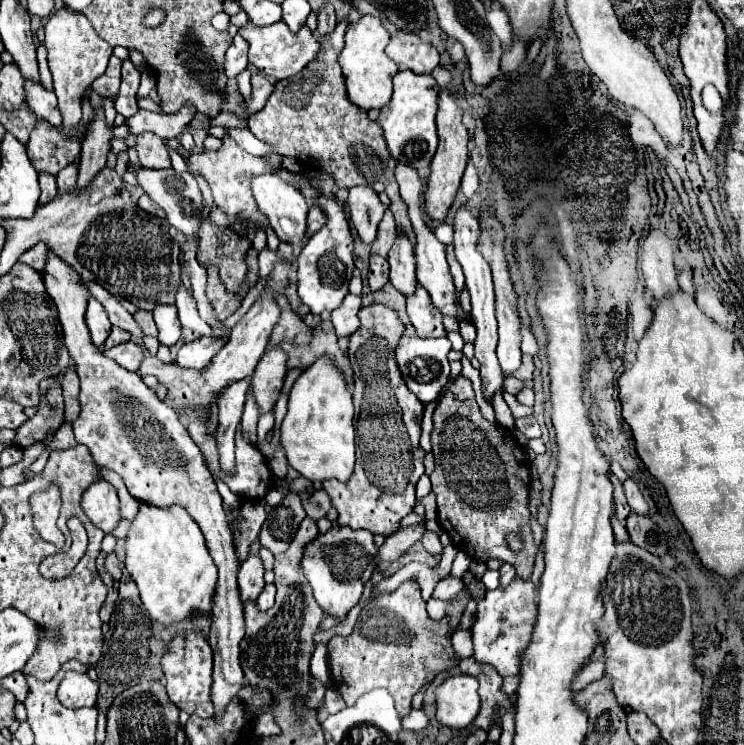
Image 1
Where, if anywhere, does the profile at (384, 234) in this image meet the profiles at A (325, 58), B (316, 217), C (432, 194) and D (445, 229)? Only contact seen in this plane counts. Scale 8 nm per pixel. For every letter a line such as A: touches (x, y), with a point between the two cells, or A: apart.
A: touches (393, 219)
B: apart
C: apart
D: apart

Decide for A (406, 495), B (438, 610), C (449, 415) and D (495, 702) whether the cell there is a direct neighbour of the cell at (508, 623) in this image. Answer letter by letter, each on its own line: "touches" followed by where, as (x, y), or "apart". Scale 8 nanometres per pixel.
A: apart
B: apart
C: touches (522, 578)
D: touches (488, 664)

